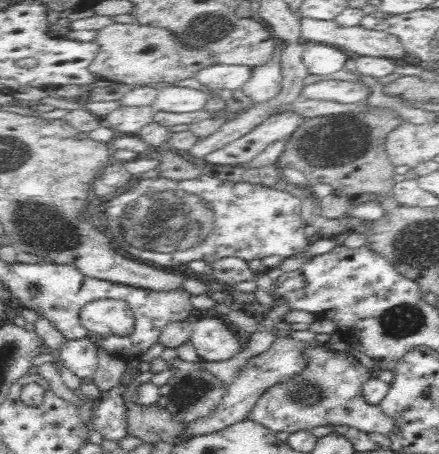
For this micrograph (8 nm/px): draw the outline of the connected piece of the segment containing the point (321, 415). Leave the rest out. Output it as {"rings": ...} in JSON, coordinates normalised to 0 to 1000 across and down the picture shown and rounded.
{"rings":[[[747,758],[697,769],[688,764],[688,775],[699,791],[692,819],[615,852],[579,892],[563,923],[629,954],[670,954],[761,936],[806,941],[836,956],[866,954],[882,965],[909,949],[904,934],[870,907],[863,892],[829,885],[825,852],[847,833],[847,822],[811,786],[793,773],[752,769]]]}

